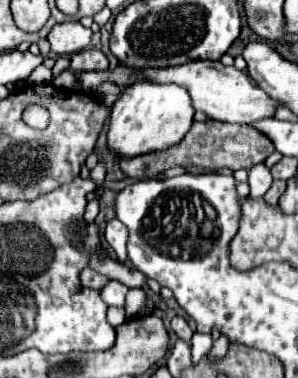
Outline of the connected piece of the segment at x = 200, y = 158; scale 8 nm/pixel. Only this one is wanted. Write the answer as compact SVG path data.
M207 119L207 121L193 121L189 133L177 145L165 151L153 151L129 159L121 157L119 167L123 173L127 173L127 177L133 179L149 179L175 165L199 165L199 167L213 167L213 169L225 167L237 171L237 169L251 169L253 165L263 163L273 151L275 151L273 141L269 141L269 137L265 137L259 129Z

